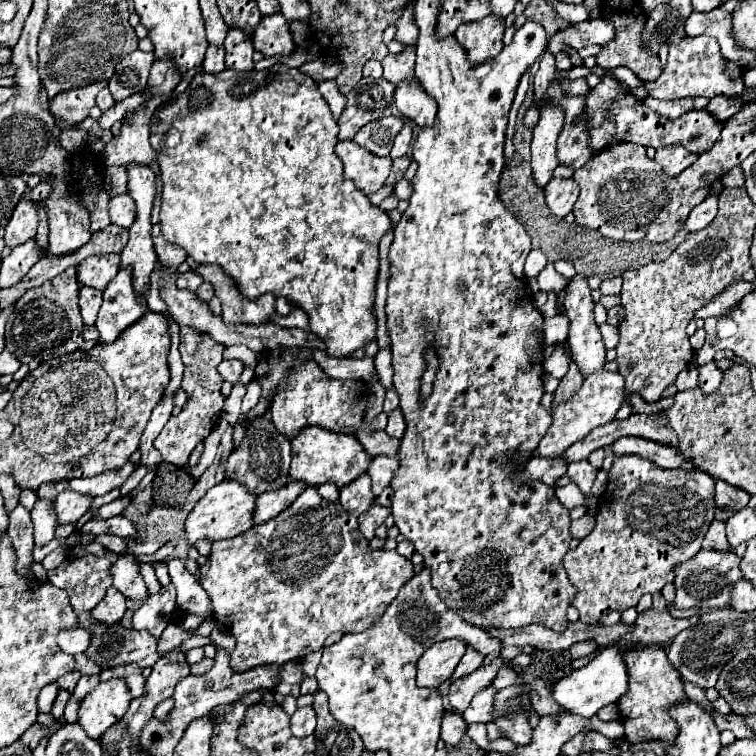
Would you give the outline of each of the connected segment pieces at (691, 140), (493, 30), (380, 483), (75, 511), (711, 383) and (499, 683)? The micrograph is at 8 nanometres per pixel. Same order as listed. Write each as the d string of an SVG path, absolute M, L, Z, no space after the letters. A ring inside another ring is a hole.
M606 74L600 78L600 84L586 96L586 132L588 132L588 148L592 152L600 152L610 146L610 142L616 138L620 142L634 142L640 146L668 146L668 144L682 144L694 154L704 154L706 150L712 148L716 138L720 136L722 124L716 122L706 110L692 110L682 114L676 120L658 116L652 108L646 108L640 98L636 98L632 92L622 92L620 82L612 76Z
M488 16L480 22L468 22L458 26L456 38L466 48L468 58L472 64L482 64L502 50L502 36L504 36L506 24L504 18Z
M374 456L372 464L368 468L368 474L372 478L372 492L380 494L392 480L394 472L400 466L400 458L398 456Z
M70 490L58 494L58 498L54 500L58 522L60 522L60 524L78 522L78 520L82 518L82 514L88 512L90 504L92 504L92 496L88 496L88 494L70 492Z
M708 362L708 364L700 366L698 374L700 374L700 384L698 386L704 390L704 394L710 394L722 382L722 370L718 370L714 362Z
M503 668L498 673L498 676L496 676L491 686L496 688L497 690L500 690L507 686L517 684L516 676L517 673L513 669Z

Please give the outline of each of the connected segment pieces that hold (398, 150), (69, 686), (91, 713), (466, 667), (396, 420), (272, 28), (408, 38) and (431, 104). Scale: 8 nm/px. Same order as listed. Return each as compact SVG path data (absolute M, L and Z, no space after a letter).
M406 122L404 128L398 132L398 136L396 136L396 140L394 140L390 158L400 158L400 156L404 156L404 154L408 152L410 140L412 140L412 126L410 126L410 122Z
M74 670L74 672L70 672L70 674L64 674L56 684L58 684L60 688L68 690L68 692L74 692L74 686L76 686L76 682L80 680L80 676L82 676L82 674Z
M122 678L100 682L80 704L78 724L90 738L100 738L112 724L116 724L130 706L130 690Z
M468 646L464 658L460 660L460 666L458 666L456 672L452 674L452 680L458 680L458 678L464 678L464 676L472 674L472 672L482 664L482 660L484 660L484 654L480 654L476 648Z
M396 408L396 410L392 410L390 412L390 416L388 416L388 426L386 426L386 432L388 432L388 436L392 436L392 438L402 438L402 434L404 434L404 430L406 430L406 424L404 424L404 414L402 414L402 410L400 408Z
M280 12L272 16L262 16L258 28L254 30L252 40L254 40L254 48L262 52L266 58L288 56L294 52L294 42L290 36L288 22Z
M412 2L406 6L402 18L394 26L396 26L396 38L400 42L404 42L406 46L410 46L410 44L416 42L418 30L416 30L416 24L414 24L414 18L412 18Z
M414 78L396 86L396 108L418 128L430 126L436 118L436 100Z

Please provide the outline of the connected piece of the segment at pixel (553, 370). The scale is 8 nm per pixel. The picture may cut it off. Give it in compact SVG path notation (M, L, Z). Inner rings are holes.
M558 346L554 352L552 352L552 358L548 358L548 366L546 370L550 370L550 374L558 380L562 380L568 372L568 366L570 366L570 358L566 356L566 352L562 350L562 346Z

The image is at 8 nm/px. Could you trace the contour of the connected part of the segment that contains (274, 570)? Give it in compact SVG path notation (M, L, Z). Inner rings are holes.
M310 486L310 490L300 494L296 498L296 502L292 502L292 506L288 506L288 510L284 510L276 518L272 518L264 524L258 524L252 530L248 530L244 534L238 534L234 538L216 540L214 546L212 546L210 570L208 570L208 574L200 576L200 584L210 596L214 620L218 624L222 624L236 638L236 648L230 654L232 672L246 672L246 670L252 670L256 666L264 666L264 664L272 664L272 662L298 662L300 658L308 656L310 652L322 650L324 640L332 632L360 632L360 630L366 630L380 614L384 614L384 610L396 598L400 586L404 586L404 582L408 582L408 578L412 578L412 576L414 576L414 572L412 572L412 562L410 560L402 558L396 550L372 550L370 542L364 540L360 530L358 530L358 516L348 514L340 506L340 502L330 502L330 500L322 498L318 494L318 490Z

